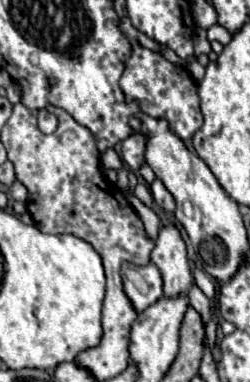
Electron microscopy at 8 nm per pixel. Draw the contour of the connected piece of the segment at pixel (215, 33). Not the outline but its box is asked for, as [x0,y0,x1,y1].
[207,24,231,44]

